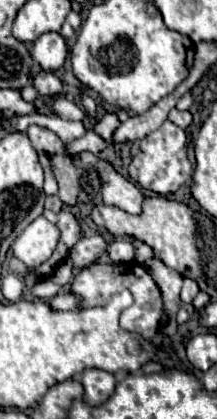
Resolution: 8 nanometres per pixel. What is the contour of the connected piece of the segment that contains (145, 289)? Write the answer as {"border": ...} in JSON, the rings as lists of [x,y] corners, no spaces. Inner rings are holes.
{"border":[[[131,261],[127,265],[115,265],[115,263],[93,263],[85,269],[81,269],[75,275],[75,281],[71,285],[71,291],[83,297],[83,307],[97,307],[97,305],[107,305],[109,299],[115,293],[121,293],[123,289],[129,289],[133,293],[133,305],[129,309],[125,309],[121,313],[121,325],[123,329],[131,331],[131,333],[139,333],[145,339],[151,339],[153,335],[159,333],[159,323],[161,323],[161,315],[163,315],[163,301],[161,301],[161,291],[155,283],[155,279],[149,275],[149,271],[137,263]]]}

